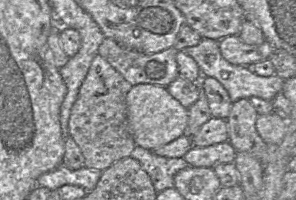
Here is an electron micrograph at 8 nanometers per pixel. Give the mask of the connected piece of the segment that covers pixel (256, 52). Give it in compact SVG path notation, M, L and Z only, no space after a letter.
M232 35L219 40L219 49L222 57L229 63L252 66L268 59L276 48L266 41L260 45L249 45L244 43L238 35Z

